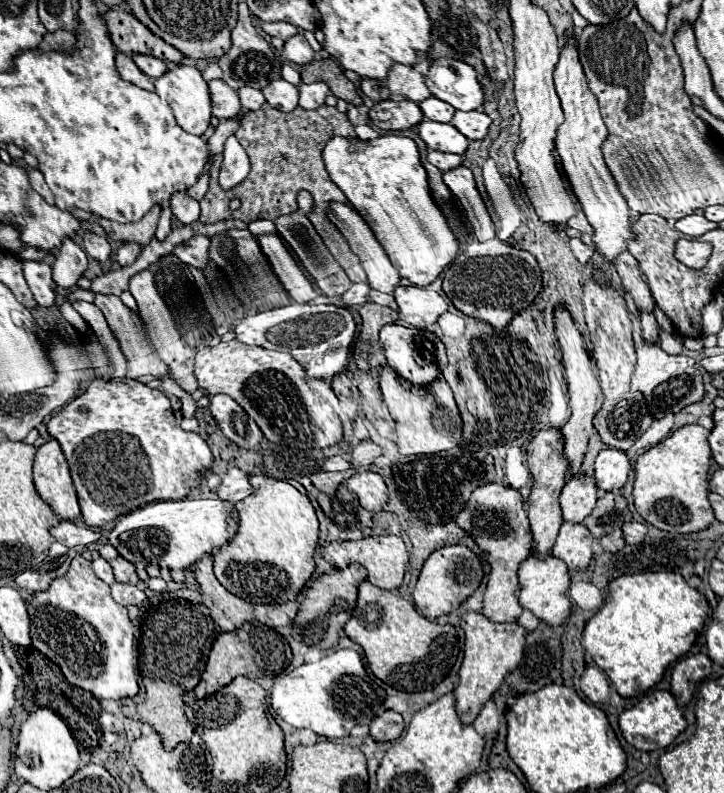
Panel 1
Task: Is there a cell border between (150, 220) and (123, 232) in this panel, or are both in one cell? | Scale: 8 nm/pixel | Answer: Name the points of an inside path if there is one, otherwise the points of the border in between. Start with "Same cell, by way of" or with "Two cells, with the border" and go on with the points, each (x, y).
Same cell, by way of (137, 228)

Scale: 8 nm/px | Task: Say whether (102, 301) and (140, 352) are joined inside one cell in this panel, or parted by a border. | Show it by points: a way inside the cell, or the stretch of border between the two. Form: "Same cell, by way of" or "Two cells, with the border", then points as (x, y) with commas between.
Same cell, by way of (125, 319)

